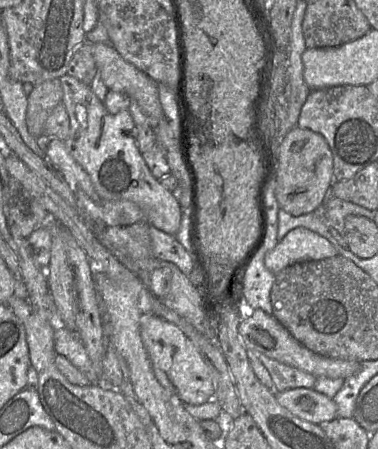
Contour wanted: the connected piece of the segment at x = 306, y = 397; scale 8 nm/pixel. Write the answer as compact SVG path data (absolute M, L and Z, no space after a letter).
M293 388L276 392L277 402L296 417L313 423L331 421L337 416L337 405L333 399L310 388Z

